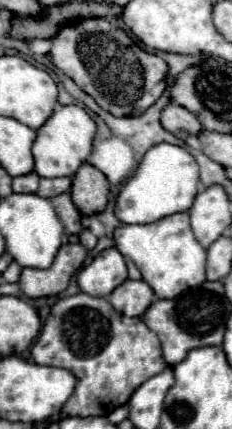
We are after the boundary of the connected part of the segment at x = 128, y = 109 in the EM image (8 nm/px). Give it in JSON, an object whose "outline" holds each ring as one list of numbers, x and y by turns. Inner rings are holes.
{"outline":[[83,19,63,27,51,39,51,61,111,115,131,117,145,113,167,89,167,63,159,55,137,47,123,29,113,27,111,31,101,31,101,25,111,25,111,21]]}

